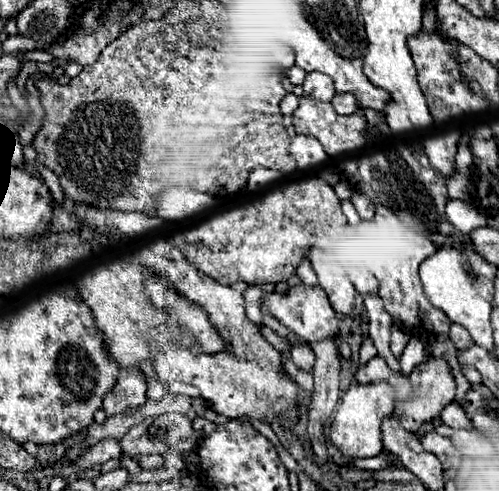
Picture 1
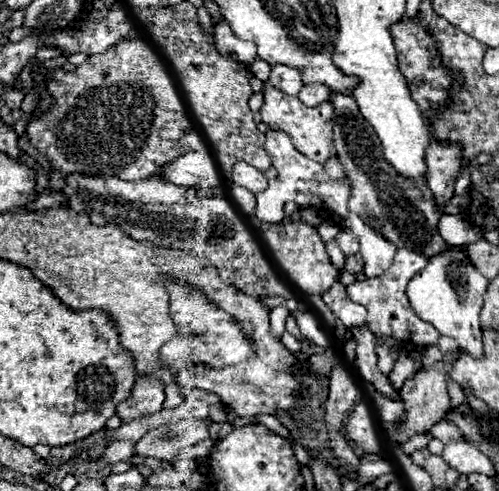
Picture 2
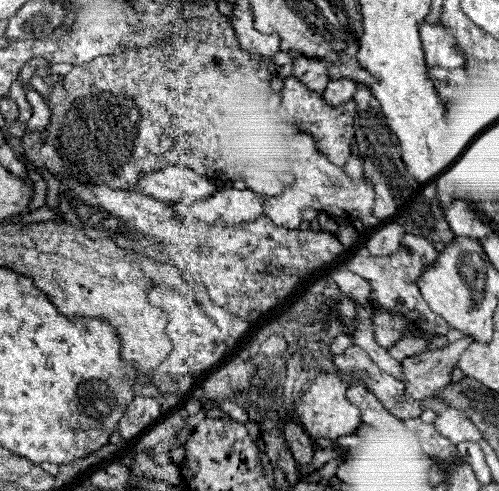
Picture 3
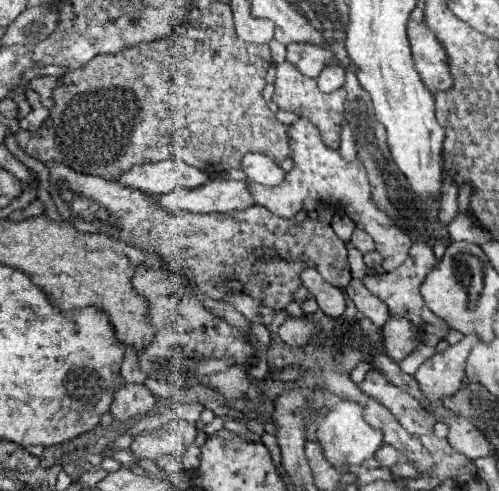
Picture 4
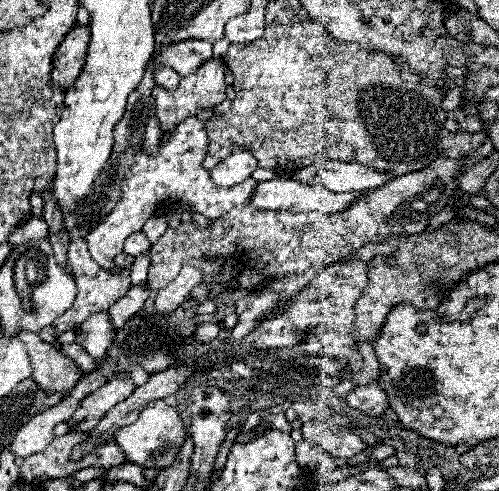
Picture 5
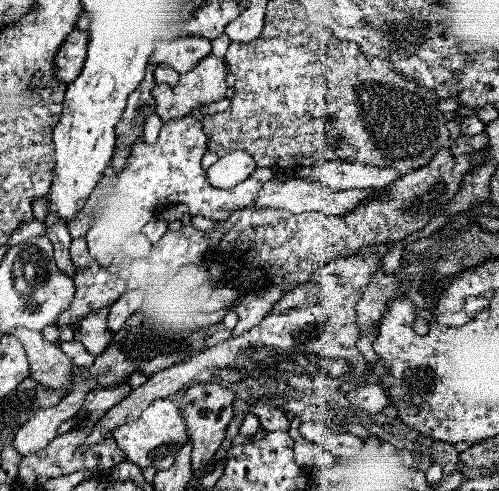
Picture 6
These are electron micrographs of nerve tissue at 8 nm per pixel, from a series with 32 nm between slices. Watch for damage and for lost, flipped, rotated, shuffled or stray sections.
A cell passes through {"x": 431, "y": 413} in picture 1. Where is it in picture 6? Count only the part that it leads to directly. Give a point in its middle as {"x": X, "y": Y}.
{"x": 49, "y": 368}

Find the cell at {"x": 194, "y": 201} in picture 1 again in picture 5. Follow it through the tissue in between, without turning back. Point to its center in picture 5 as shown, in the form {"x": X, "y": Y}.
{"x": 337, "y": 178}

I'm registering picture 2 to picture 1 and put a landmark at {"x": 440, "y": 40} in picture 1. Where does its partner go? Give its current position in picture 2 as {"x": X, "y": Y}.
{"x": 424, "y": 21}

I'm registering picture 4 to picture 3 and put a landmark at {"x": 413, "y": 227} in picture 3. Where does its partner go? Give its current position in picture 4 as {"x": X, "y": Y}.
{"x": 418, "y": 238}

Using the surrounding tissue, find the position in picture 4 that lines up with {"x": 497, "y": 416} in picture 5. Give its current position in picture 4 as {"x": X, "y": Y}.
{"x": 1, "y": 416}

